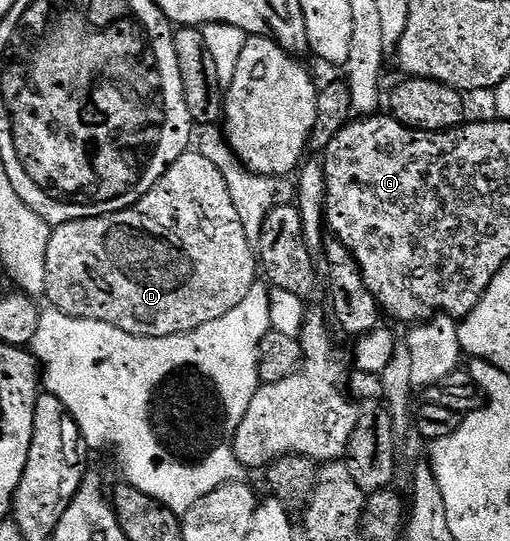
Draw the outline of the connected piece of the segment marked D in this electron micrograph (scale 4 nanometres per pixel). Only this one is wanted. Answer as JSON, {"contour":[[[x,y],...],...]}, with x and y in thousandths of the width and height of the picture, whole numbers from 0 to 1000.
{"contour":[[[367,275],[329,311],[322,327],[314,327],[314,335],[306,335],[306,342],[298,342],[298,349],[290,349],[290,357],[282,364],[275,364],[275,372],[267,372],[267,379],[196,401],[173,401],[157,409],[112,414],[98,429],[86,505],[90,506],[88,551],[94,555],[96,566],[133,579],[141,586],[175,590],[178,597],[204,593],[212,601],[227,601],[227,608],[243,608],[243,616],[296,627],[298,623],[369,617],[371,612],[384,610],[443,579],[455,579],[455,571],[463,571],[471,564],[471,556],[478,556],[478,549],[486,549],[486,542],[496,534],[510,508],[510,488],[502,457],[490,451],[478,434],[478,421],[455,375],[455,364],[447,357],[447,342],[439,335],[437,322],[406,292],[396,290],[386,275]]]}

